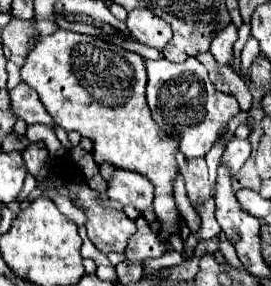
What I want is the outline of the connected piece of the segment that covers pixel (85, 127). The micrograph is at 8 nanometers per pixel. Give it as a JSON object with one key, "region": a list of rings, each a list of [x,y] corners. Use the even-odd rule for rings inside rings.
{"region":[[[57,29],[51,35],[37,37],[35,47],[29,51],[25,65],[21,67],[21,81],[39,93],[41,103],[45,105],[45,109],[49,111],[49,115],[55,119],[59,127],[63,127],[65,131],[77,131],[83,137],[93,139],[93,157],[97,165],[111,163],[121,169],[137,171],[155,185],[153,207],[161,223],[161,235],[165,239],[169,237],[171,231],[179,229],[179,211],[173,199],[173,179],[179,173],[179,165],[175,161],[179,143],[171,139],[169,135],[165,135],[151,117],[147,97],[145,97],[147,71],[145,71],[145,61],[141,55],[125,51],[93,35],[81,35],[75,31]]]}

